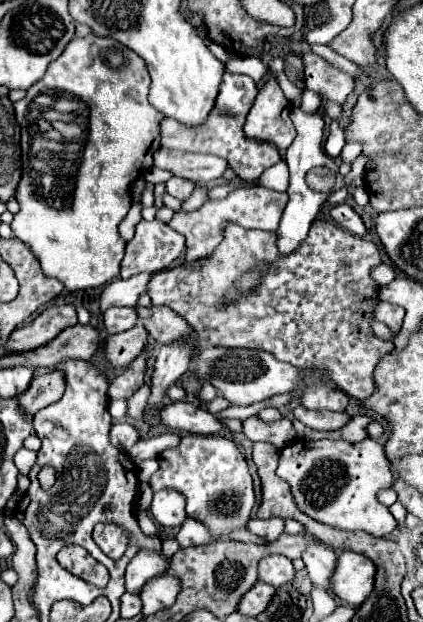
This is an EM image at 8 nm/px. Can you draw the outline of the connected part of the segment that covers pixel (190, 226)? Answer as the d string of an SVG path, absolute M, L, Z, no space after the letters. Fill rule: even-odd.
M264 187L236 189L226 199L206 201L200 209L192 211L192 213L174 213L174 217L168 225L186 237L186 261L190 263L190 261L206 259L214 253L218 243L222 241L222 231L224 231L226 223L246 225L248 229L276 231L286 203L288 203L288 195L272 191L272 189L264 189Z

